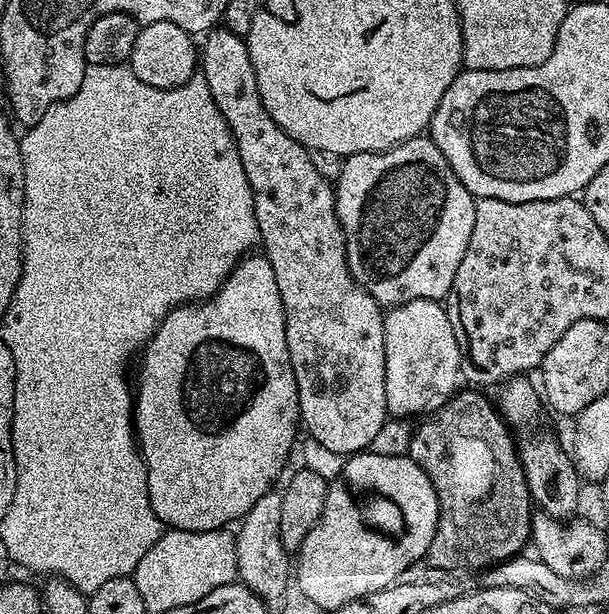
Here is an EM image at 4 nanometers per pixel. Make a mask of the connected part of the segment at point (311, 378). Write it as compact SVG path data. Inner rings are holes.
M220 25L207 32L202 43L202 74L204 80L210 85L210 95L218 105L222 117L226 117L226 125L236 139L238 157L242 157L242 169L246 169L246 177L252 186L254 193L254 213L258 221L258 229L262 240L263 254L268 256L270 265L274 269L274 281L278 281L278 289L282 293L282 305L286 317L286 345L290 349L290 365L294 369L294 377L298 385L298 405L300 406L300 423L308 432L307 438L319 441L326 445L326 449L345 457L359 455L373 446L372 442L380 435L384 422L390 419L388 406L386 405L386 345L384 344L384 316L380 304L366 293L352 279L352 274L346 261L346 237L342 233L342 225L336 216L336 193L330 179L327 179L322 172L316 168L316 163L308 148L303 147L294 137L290 137L281 127L276 126L274 117L266 113L266 109L260 100L258 93L258 81L254 77L254 65L250 65L250 53L248 44L243 38L230 33L228 28Z

